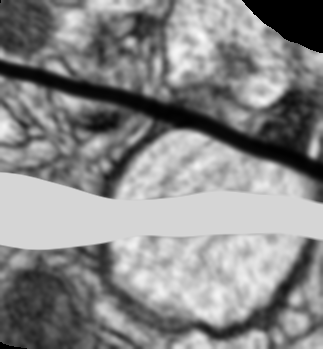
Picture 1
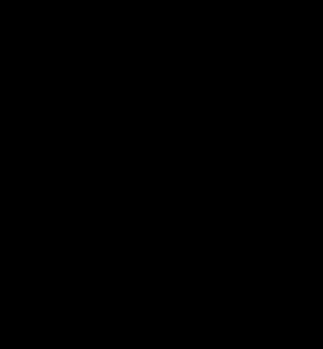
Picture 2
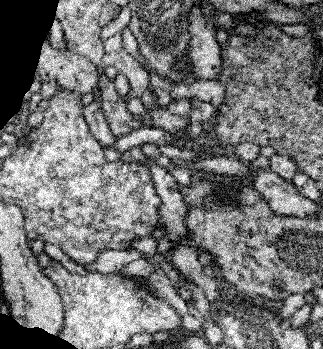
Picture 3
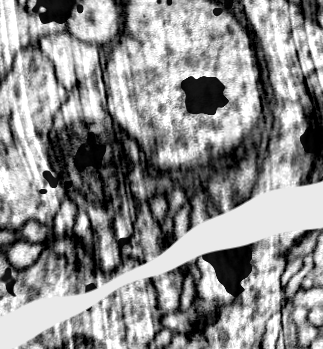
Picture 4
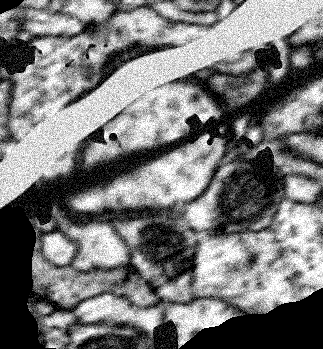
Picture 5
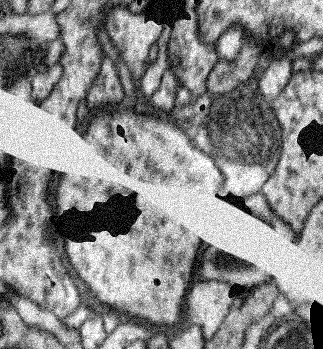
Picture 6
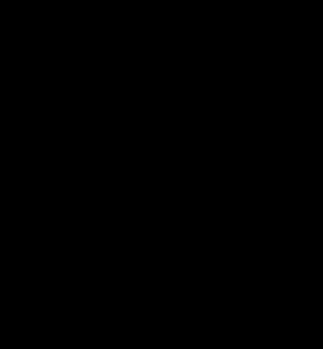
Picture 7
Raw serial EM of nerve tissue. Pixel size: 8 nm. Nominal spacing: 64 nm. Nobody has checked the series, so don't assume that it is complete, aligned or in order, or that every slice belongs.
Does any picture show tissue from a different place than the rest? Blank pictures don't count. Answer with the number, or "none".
3

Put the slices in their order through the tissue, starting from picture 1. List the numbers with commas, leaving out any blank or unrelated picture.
1, 5, 6, 4

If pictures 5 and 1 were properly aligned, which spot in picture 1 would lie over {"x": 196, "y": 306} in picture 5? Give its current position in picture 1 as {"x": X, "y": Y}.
{"x": 313, "y": 76}

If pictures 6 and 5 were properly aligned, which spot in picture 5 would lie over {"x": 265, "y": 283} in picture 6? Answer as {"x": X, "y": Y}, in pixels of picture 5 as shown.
{"x": 160, "y": 292}

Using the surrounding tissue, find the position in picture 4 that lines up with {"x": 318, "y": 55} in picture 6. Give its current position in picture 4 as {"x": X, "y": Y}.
{"x": 27, "y": 241}

